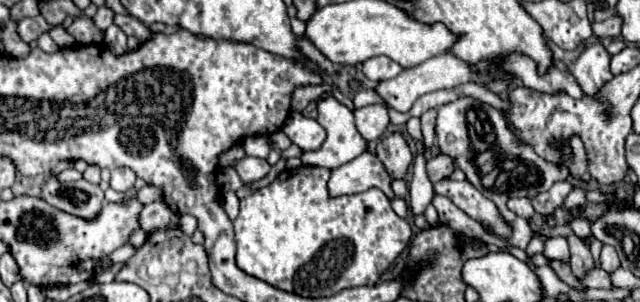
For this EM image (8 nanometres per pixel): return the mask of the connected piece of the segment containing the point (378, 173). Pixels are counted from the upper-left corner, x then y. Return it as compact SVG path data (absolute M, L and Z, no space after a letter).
M366 151L360 157L336 169L330 169L330 179L328 179L330 197L364 193L372 187L382 189L390 200L394 197L392 187L390 187L390 175L384 171L384 165L378 161L374 153Z

